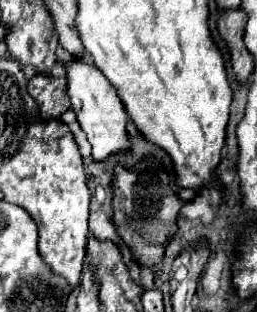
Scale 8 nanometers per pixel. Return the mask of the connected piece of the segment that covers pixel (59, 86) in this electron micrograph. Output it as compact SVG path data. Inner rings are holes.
M37 74L27 84L29 94L39 104L39 112L45 120L59 118L65 110L69 110L67 98L67 78L55 78L47 74Z

